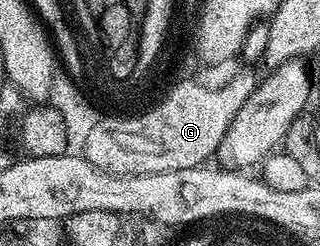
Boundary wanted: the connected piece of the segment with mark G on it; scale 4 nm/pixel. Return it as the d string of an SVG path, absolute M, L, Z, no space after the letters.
M244 68L239 74L231 76L227 82L219 86L209 86L198 78L188 77L182 80L178 88L174 88L170 101L165 105L154 109L154 113L146 114L146 117L138 118L137 124L128 122L111 122L108 117L103 117L88 134L87 144L84 149L84 157L100 170L107 170L110 174L159 174L160 172L176 172L180 168L192 168L201 166L207 160L213 159L218 153L220 140L224 140L224 132L228 132L228 124L244 108L248 96L256 85L253 69Z

